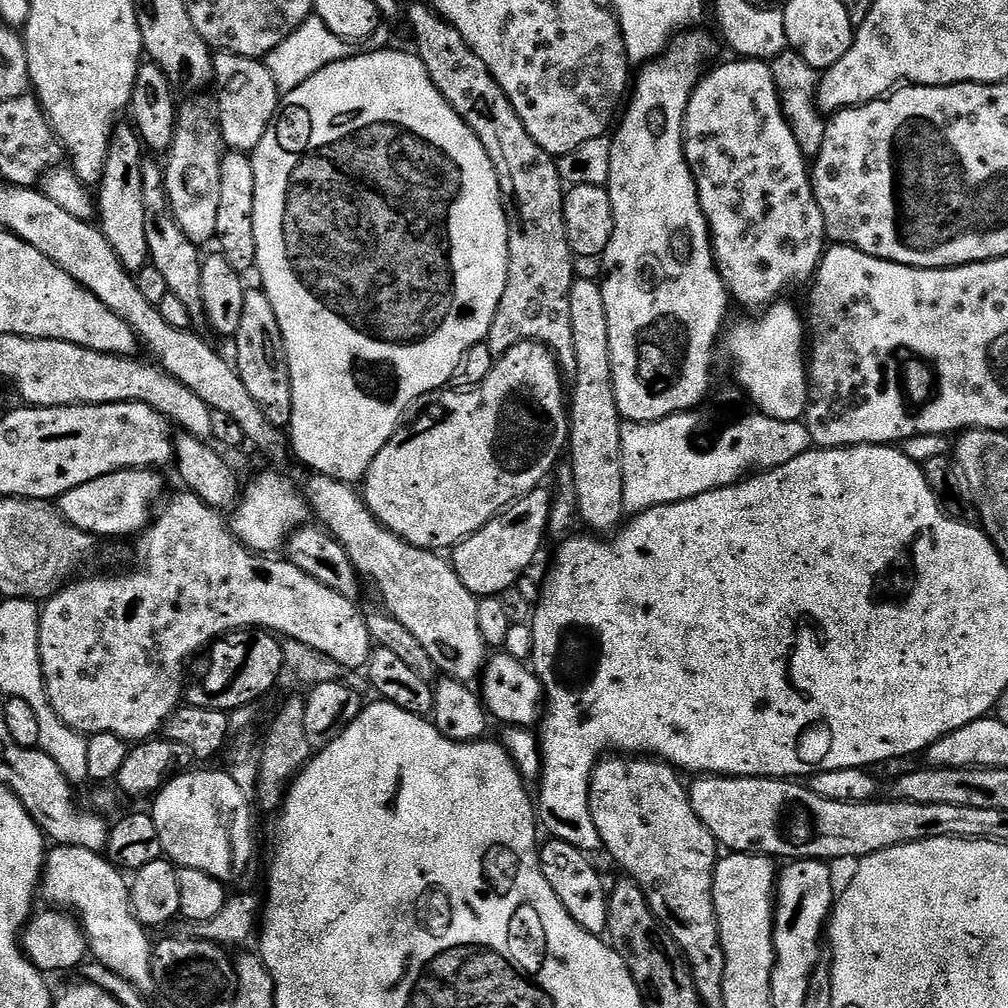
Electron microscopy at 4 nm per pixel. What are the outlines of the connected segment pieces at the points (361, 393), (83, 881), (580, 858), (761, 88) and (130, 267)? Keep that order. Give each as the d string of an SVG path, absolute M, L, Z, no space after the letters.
M395 47L383 48L381 52L365 52L351 56L348 60L336 62L326 66L326 70L318 70L314 78L306 78L302 86L294 90L283 93L280 107L276 109L276 116L272 120L272 125L262 134L262 142L251 152L252 165L256 175L256 189L254 190L254 238L256 239L256 267L255 271L260 272L259 283L262 285L265 294L270 298L270 306L274 306L274 315L278 318L278 326L282 326L282 338L286 346L288 355L288 365L290 366L290 382L292 383L292 393L294 394L294 410L292 411L292 422L290 425L290 448L296 451L296 456L305 464L312 468L313 473L321 476L329 476L335 480L343 480L345 484L355 485L363 481L364 476L370 470L370 462L378 458L378 450L386 446L388 439L396 433L405 419L406 413L411 409L417 400L422 399L426 394L441 391L456 375L458 366L467 352L475 344L483 344L488 339L488 331L494 322L494 314L498 310L498 302L502 302L502 290L506 290L506 278L508 277L508 219L504 213L504 199L500 196L498 186L498 174L494 170L494 162L490 162L490 154L486 154L486 146L478 142L474 130L462 122L462 118L446 102L446 98L434 86L426 66L421 62L419 55L415 51L396 52Z
M61 844L53 847L51 851L47 853L46 863L44 866L44 875L42 877L42 896L49 900L51 907L56 910L70 910L71 915L75 916L80 922L80 927L84 930L84 937L88 939L89 953L101 964L106 966L106 970L110 970L118 978L122 978L125 984L132 984L140 993L148 994L153 991L154 985L152 983L152 949L154 947L154 940L151 940L149 929L138 922L138 918L134 914L132 909L132 903L130 902L130 894L128 893L130 884L126 879L124 880L125 873L121 869L116 868L109 862L107 855L95 852L94 850L86 850L82 846L66 846Z
M555 838L547 841L548 845L540 848L540 865L546 882L550 882L550 890L558 894L558 902L566 906L566 914L582 930L590 934L603 937L608 931L608 894L609 889L604 888L604 880L600 872L591 864L589 857L582 850L570 846L570 842L562 842Z
M732 58L729 64L720 64L716 69L709 71L700 77L699 84L692 92L690 102L686 106L686 118L684 119L684 153L686 162L692 171L692 177L698 190L698 202L702 214L708 223L708 232L712 235L712 253L716 259L716 269L728 287L729 297L736 300L744 308L749 308L749 313L756 314L765 308L772 307L781 299L780 296L787 288L795 284L807 285L816 275L816 267L826 251L826 237L824 223L822 222L822 210L818 210L816 195L812 189L812 177L810 175L809 161L798 150L798 142L794 142L794 134L788 125L780 99L776 93L776 83L772 77L771 67L763 60L745 60Z
M117 123L112 132L110 150L106 154L106 166L102 170L98 195L95 197L100 232L106 242L110 242L110 250L118 254L122 266L133 274L149 263L146 246L146 202L142 198L142 166L145 159L146 149L140 133L131 123Z

